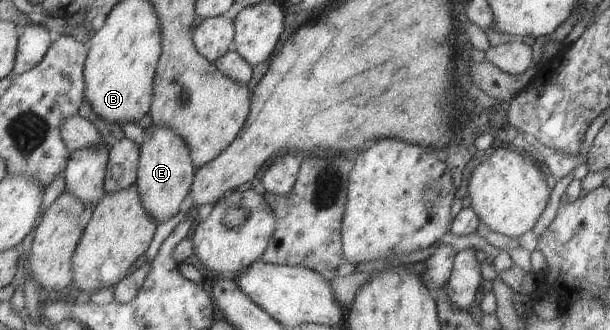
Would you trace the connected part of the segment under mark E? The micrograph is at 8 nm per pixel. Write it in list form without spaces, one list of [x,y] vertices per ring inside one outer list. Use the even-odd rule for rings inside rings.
[[[148,121],[143,123],[143,128],[144,139],[139,145],[137,179],[134,185],[144,212],[147,212],[158,225],[178,213],[182,200],[189,195],[195,168],[188,147],[175,130]]]

